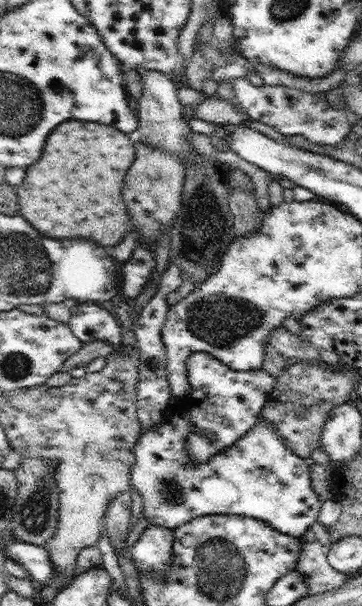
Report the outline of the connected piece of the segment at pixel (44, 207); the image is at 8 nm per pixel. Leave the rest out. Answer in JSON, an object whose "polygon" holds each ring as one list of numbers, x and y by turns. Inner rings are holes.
{"polygon":[[63,122,63,124,57,126,57,130,47,138,47,144,45,144,45,150,43,150,41,158,39,158,35,164,31,164,31,166,27,168,27,176,25,176,23,184,17,186,19,208,21,208,23,218,25,218,33,228,37,228,41,234,45,234,45,236,49,236,49,238,77,238,77,236,81,236,81,238,89,238,89,240,93,240,93,242,97,242,97,244,101,244,101,246,118,245,122,242,121,238,126,236,125,232,128,233,132,229,131,216,129,216,129,212,127,212,127,208,125,208,125,202,123,202,123,198,121,198,121,188,123,188,123,182,125,182,123,176,127,174,127,170,129,170,131,164,133,164,133,154,135,154,135,152,133,152,131,140,129,140,125,134,121,134,119,130,115,130,115,128,101,126,99,122]]}

